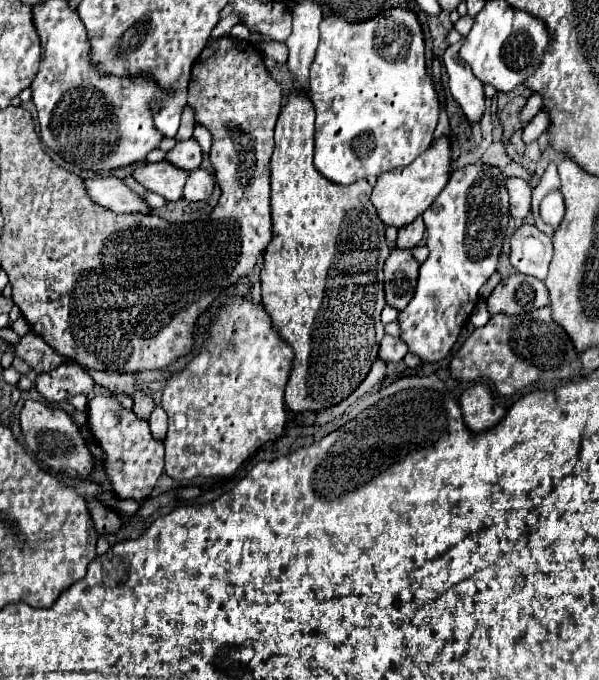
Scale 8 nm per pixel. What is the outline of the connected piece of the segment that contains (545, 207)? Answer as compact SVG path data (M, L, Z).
M559 190L549 192L543 200L541 200L541 216L547 224L551 224L553 228L559 226L559 222L563 220L563 212L565 212L565 202Z

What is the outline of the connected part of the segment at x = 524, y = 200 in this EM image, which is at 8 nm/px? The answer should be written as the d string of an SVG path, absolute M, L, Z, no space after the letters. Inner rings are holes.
M507 178L505 186L509 192L509 214L521 222L531 212L531 188L521 178Z

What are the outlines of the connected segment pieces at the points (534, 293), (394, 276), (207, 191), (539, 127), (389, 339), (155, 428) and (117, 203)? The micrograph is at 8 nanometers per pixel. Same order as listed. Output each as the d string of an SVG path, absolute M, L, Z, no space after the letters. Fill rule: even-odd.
M513 274L499 282L487 298L489 314L525 314L549 304L549 294L543 282L535 276Z
M393 248L391 256L387 258L383 272L385 272L385 298L387 304L403 310L413 294L415 294L415 286L417 286L417 276L419 276L419 262L413 258L411 250L399 250Z
M197 168L197 170L189 172L189 178L187 178L187 184L183 190L183 198L189 202L201 202L211 196L213 188L215 188L213 176L207 170Z
M539 112L523 130L523 142L525 144L531 144L535 142L543 132L545 132L545 126L547 126L547 114L545 112Z
M385 334L385 338L381 340L381 346L379 346L379 358L383 362L399 362L405 354L407 354L405 342L401 338Z
M155 406L155 410L149 416L149 426L155 436L155 440L163 440L167 434L167 414L161 406Z
M115 176L85 178L83 184L93 202L97 202L99 206L115 214L131 214L131 212L147 214L149 212L149 206Z

